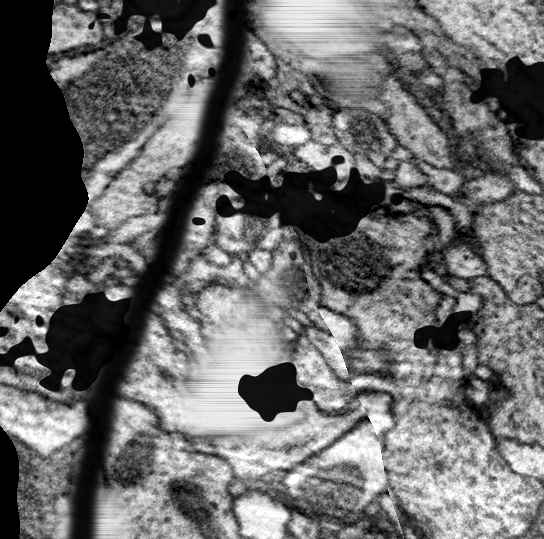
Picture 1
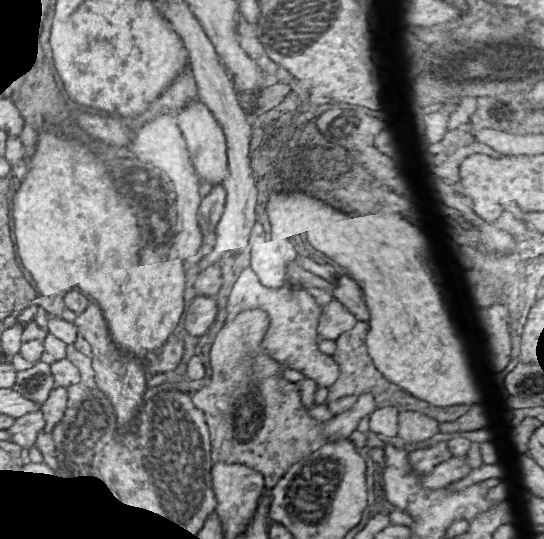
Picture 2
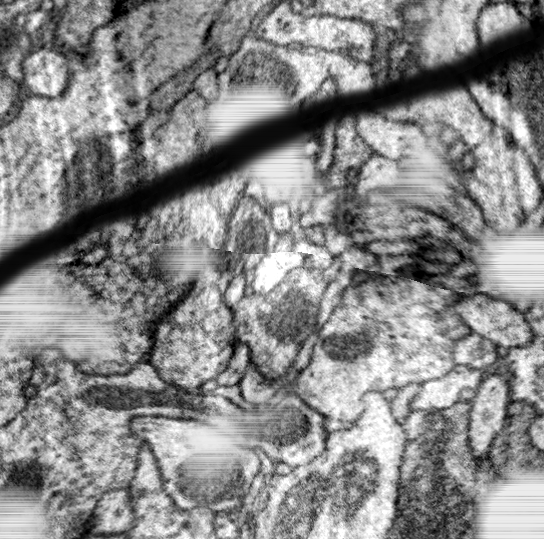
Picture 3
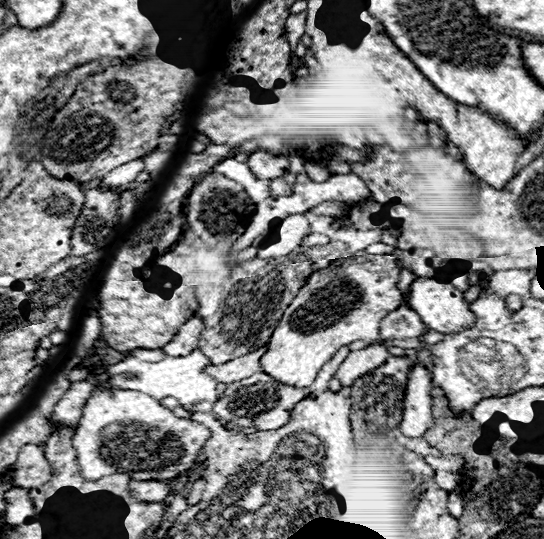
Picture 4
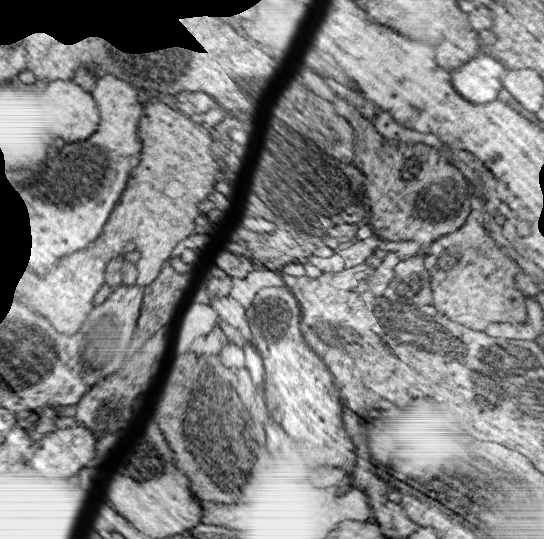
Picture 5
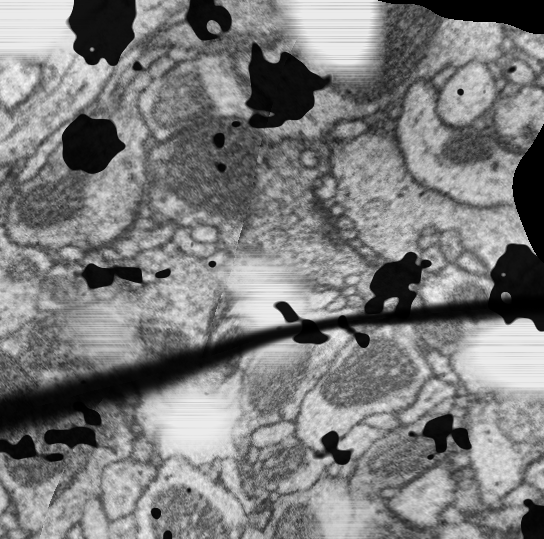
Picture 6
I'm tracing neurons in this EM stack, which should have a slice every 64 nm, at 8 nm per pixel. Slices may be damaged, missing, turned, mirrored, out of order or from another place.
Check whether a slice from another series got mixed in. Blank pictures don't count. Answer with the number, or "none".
2

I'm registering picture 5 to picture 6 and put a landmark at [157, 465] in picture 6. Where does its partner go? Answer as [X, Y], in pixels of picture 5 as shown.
[373, 532]

